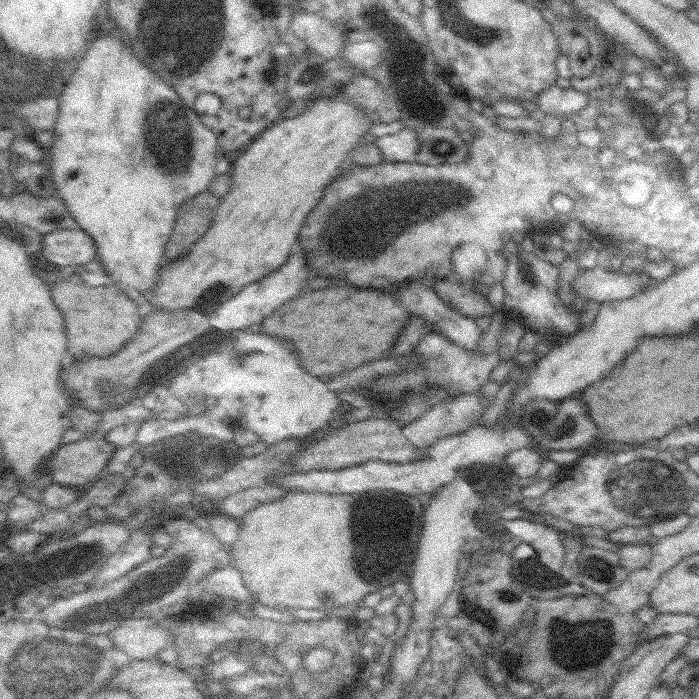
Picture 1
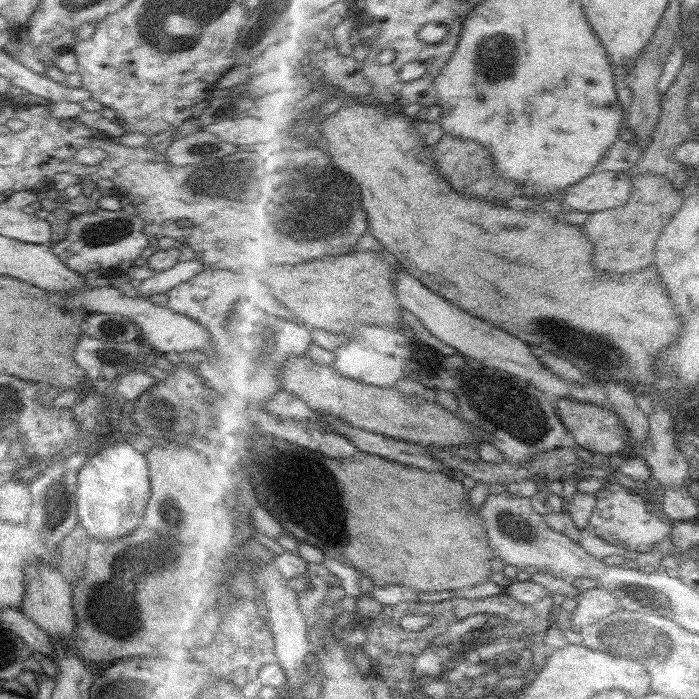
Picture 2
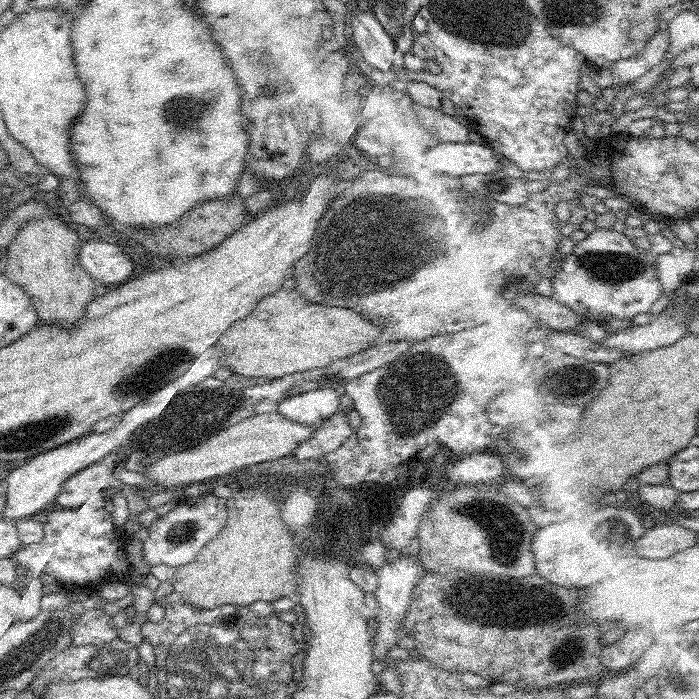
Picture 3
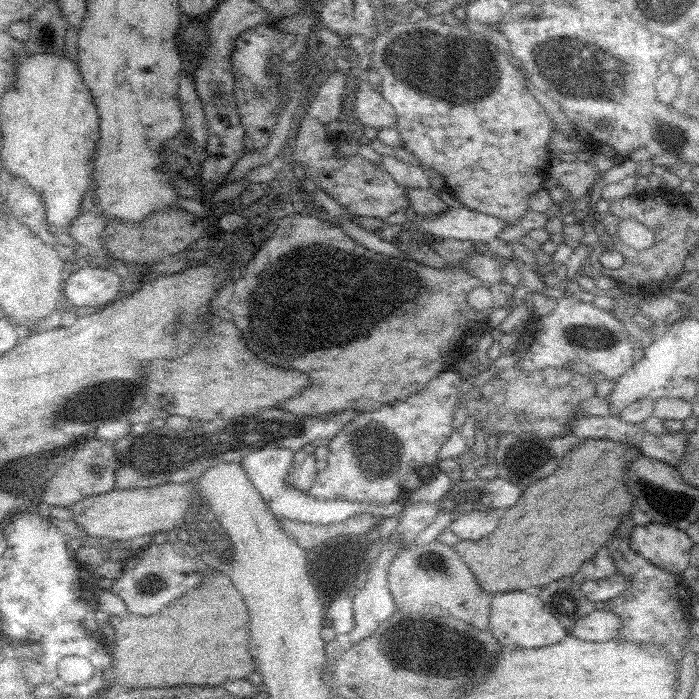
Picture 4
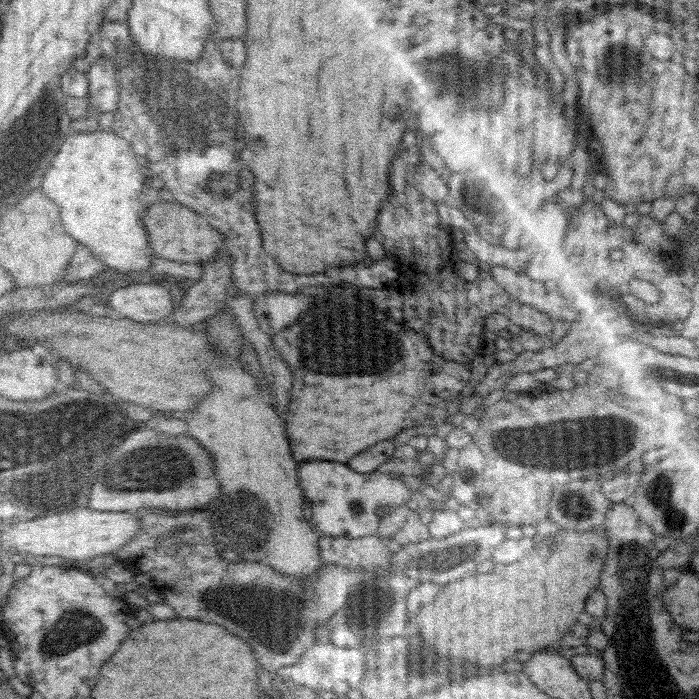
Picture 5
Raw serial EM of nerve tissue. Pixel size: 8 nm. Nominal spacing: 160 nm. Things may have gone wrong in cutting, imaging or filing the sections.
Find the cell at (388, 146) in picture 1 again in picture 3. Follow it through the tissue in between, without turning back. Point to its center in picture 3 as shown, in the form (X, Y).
(457, 159)

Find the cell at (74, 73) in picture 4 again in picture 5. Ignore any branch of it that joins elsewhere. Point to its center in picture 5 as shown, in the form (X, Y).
(95, 178)

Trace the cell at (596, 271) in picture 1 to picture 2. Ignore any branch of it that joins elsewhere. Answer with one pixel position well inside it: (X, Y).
(4, 218)

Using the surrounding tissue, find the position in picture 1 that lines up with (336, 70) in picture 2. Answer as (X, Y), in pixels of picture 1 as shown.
(299, 95)

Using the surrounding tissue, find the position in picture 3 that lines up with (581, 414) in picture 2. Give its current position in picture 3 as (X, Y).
(78, 474)

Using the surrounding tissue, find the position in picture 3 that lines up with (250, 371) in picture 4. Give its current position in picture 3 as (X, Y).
(294, 329)

